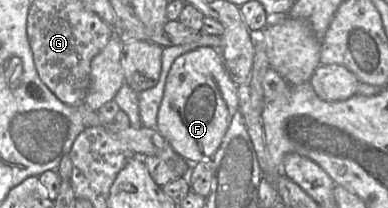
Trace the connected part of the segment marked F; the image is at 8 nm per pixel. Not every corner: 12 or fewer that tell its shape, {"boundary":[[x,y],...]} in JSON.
{"boundary":[[218,49],[174,60],[156,129],[212,159],[239,109]]}

